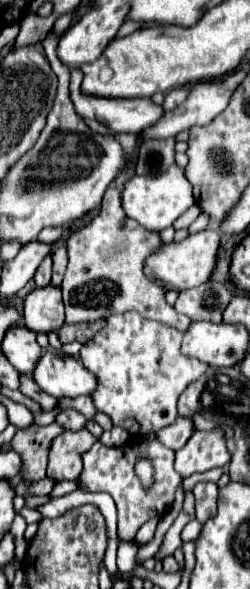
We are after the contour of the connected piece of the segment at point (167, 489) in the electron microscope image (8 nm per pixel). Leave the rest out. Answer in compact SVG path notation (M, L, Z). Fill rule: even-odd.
M150 438L144 444L144 448L140 448L136 444L108 448L104 444L96 442L88 452L82 454L82 462L84 462L84 468L82 468L82 474L78 476L80 486L90 492L108 492L118 506L118 538L120 540L134 540L136 532L140 530L140 526L144 522L148 522L154 516L164 516L164 512L174 502L174 494L176 494L178 486L182 484L182 476L174 470L174 450L164 448L156 438ZM142 450L148 456L152 456L152 460L154 460L156 482L154 482L152 490L144 490L140 484L140 478L134 472L134 464Z

